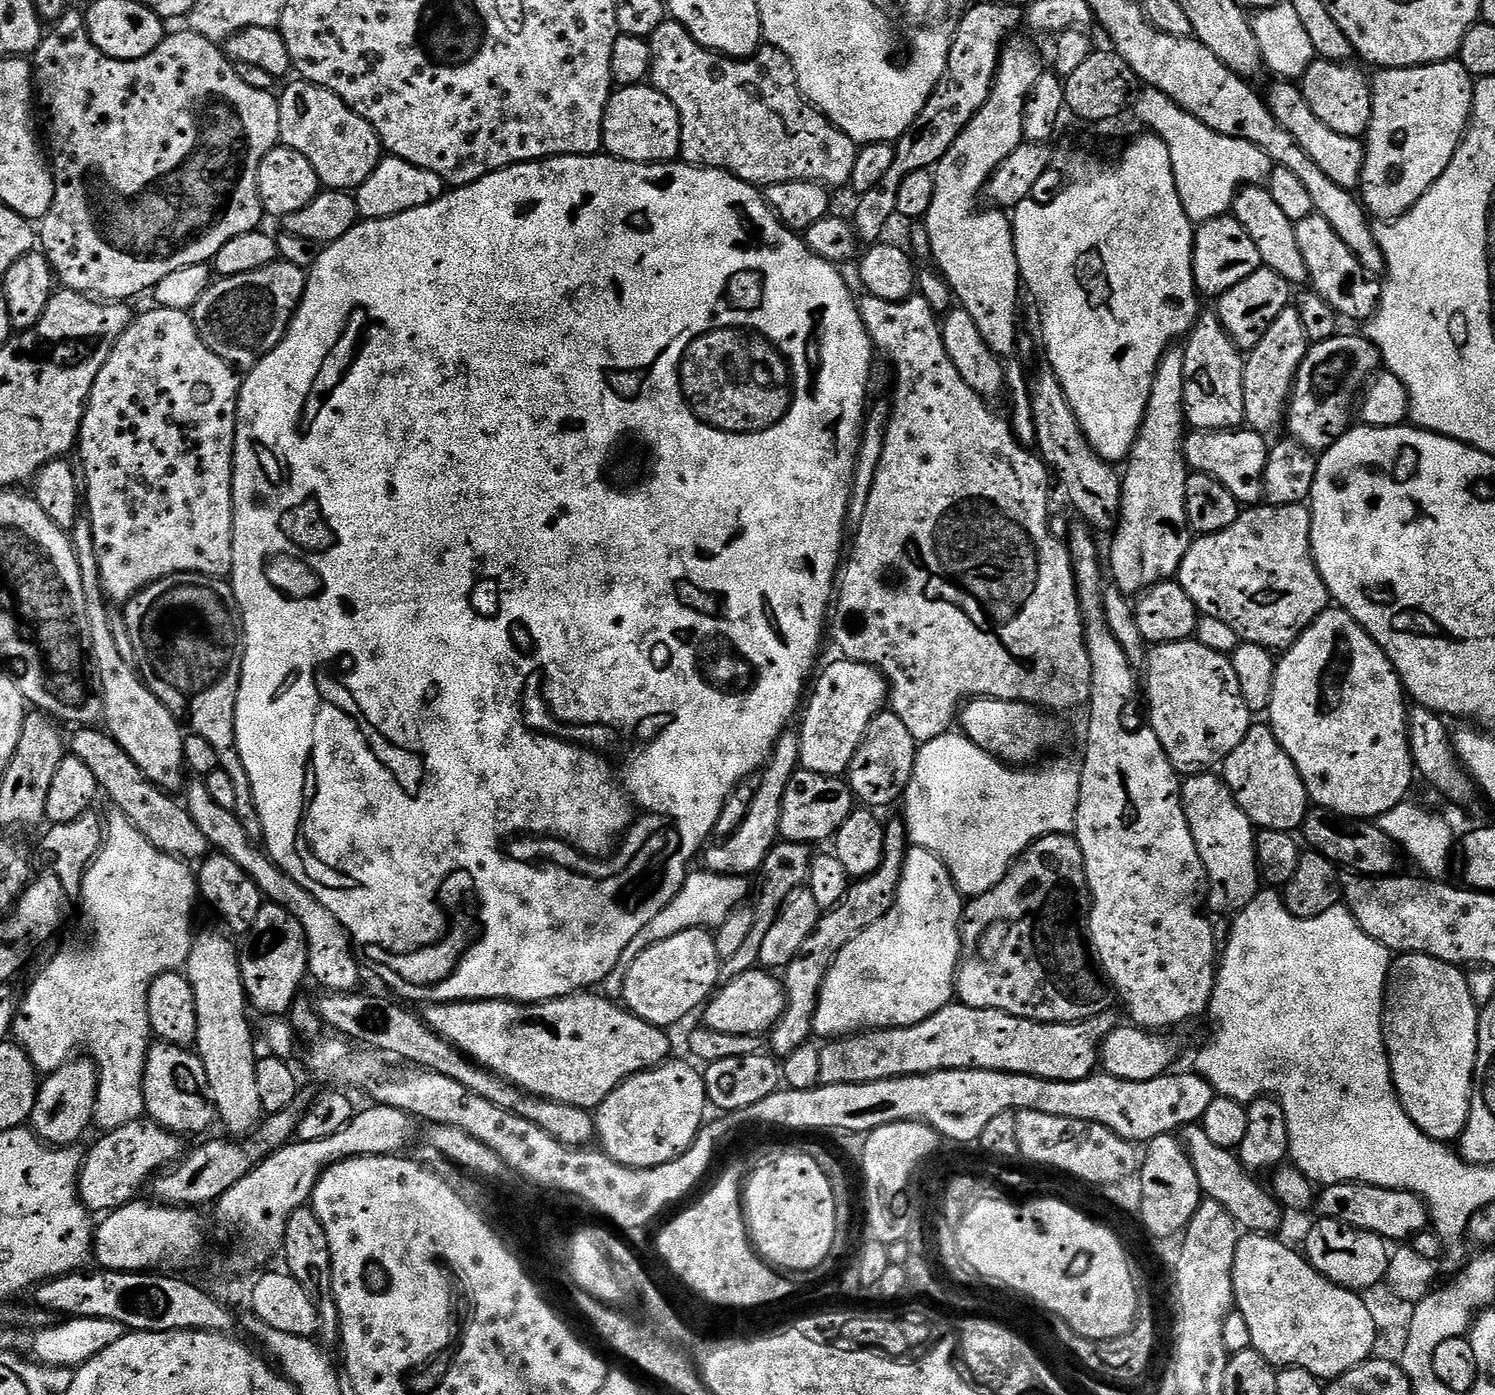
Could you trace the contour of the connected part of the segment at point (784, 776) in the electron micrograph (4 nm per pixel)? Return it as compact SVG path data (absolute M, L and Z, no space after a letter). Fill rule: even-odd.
M786 730L772 747L772 754L762 769L759 777L760 785L755 785L752 800L746 810L746 818L738 830L723 842L716 842L712 849L709 847L707 871L717 872L718 875L751 877L756 874L770 854L771 850L781 839L780 815L782 814L782 794L786 794L786 786L790 778L800 768L800 734L796 730Z

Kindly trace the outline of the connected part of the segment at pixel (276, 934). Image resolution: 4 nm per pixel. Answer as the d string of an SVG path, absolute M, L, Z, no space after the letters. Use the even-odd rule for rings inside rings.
M265 902L258 910L258 918L254 918L254 926L245 932L238 944L240 958L240 973L244 983L244 992L248 995L249 1005L260 1012L265 1012L265 1017L280 1018L292 1009L292 1004L297 1000L300 983L306 980L308 966L308 949L304 946L304 931L299 922L282 905Z

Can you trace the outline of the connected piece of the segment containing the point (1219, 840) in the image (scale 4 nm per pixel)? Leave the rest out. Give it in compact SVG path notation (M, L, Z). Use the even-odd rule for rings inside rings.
M1216 774L1189 775L1180 789L1180 800L1204 863L1206 904L1216 912L1235 914L1245 908L1262 888L1260 867L1256 861L1258 829L1240 809L1223 779L1212 775Z

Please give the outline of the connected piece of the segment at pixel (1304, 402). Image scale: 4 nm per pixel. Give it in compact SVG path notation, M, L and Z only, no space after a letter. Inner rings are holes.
M1338 334L1334 338L1326 338L1326 342L1312 344L1302 358L1292 384L1292 395L1288 397L1287 435L1313 454L1325 452L1337 436L1344 435L1353 427L1354 405L1362 389L1381 368L1380 352L1368 341L1367 335Z

